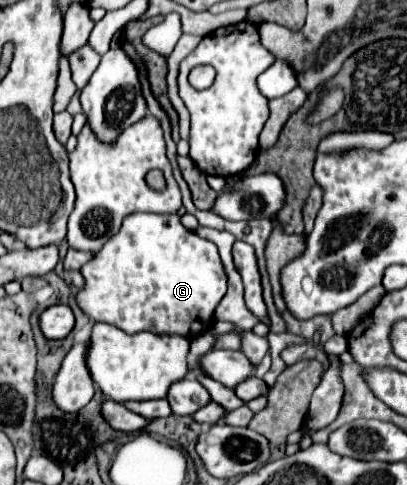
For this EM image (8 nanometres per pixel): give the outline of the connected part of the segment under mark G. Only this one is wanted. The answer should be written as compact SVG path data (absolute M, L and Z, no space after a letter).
M137 212L123 220L121 230L103 244L95 256L81 266L81 276L85 280L83 288L75 294L77 306L89 320L105 322L121 328L127 334L155 332L165 336L183 336L193 340L201 332L211 330L213 312L227 290L227 274L219 260L213 242L199 238L195 232L187 230L177 214L147 214Z

